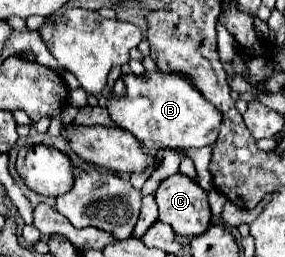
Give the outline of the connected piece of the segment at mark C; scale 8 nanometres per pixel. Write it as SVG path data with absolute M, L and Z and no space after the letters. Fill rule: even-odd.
M180 172L158 186L156 204L160 220L170 224L178 236L200 236L212 220L208 194Z

